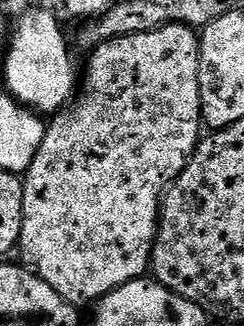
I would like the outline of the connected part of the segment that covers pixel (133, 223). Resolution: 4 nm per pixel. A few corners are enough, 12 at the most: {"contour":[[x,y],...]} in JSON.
{"contour":[[199,32],[109,39],[25,171],[21,262],[143,278],[204,135]]}

